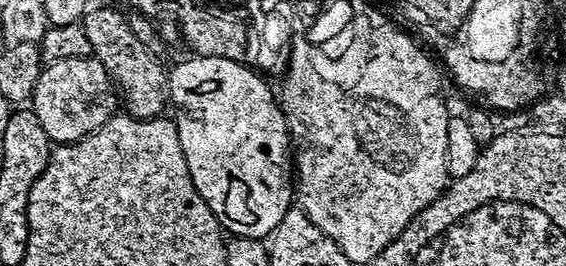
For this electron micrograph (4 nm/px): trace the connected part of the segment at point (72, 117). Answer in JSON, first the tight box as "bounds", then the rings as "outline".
{"bounds":[30,56,118,145],"outline":[[[95,56],[62,57],[43,65],[32,92],[30,110],[42,122],[42,130],[46,130],[53,145],[74,144],[117,115],[118,92],[106,66]]]}

